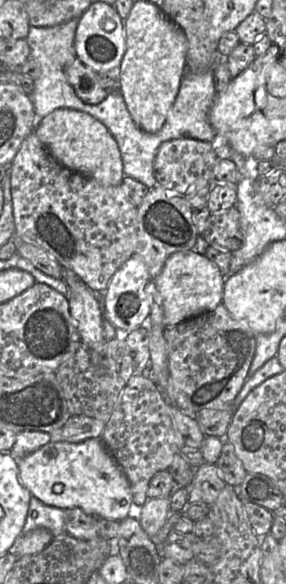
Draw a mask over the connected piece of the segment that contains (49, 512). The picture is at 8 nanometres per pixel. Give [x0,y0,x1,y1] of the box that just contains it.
[21,497,65,538]

